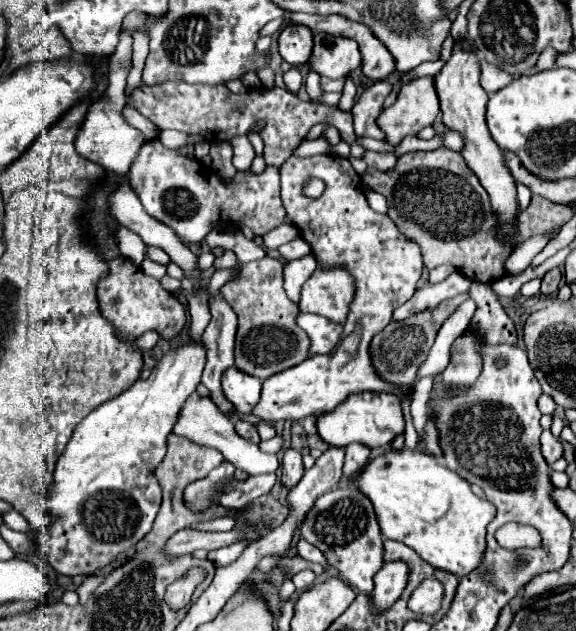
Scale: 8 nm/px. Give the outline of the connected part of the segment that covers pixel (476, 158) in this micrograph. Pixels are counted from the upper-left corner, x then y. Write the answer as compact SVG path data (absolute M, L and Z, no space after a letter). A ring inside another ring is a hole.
M454 43L452 57L444 63L442 71L434 75L434 87L440 99L440 111L442 111L442 121L448 129L460 131L464 137L464 149L460 151L468 163L468 167L478 175L482 181L482 187L488 191L490 201L494 211L498 213L500 227L498 235L504 239L510 239L514 233L514 219L518 213L518 201L516 201L516 185L514 177L508 171L502 151L492 141L492 135L488 133L486 125L486 103L488 95L480 85L480 59L474 49L464 49L460 43Z

